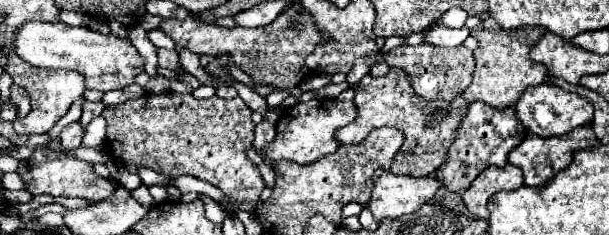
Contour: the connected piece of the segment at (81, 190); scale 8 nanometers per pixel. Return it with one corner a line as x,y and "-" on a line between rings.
35,150
31,158
21,160
17,166
17,174
25,182
25,190
33,196
37,194
51,194
51,196
69,196
69,198
85,198
85,200
105,200
113,192
113,182
99,178
93,174
93,164
75,160
71,156
55,154
55,152
39,152

